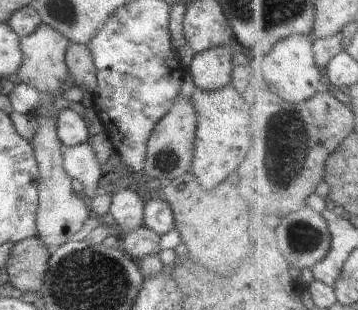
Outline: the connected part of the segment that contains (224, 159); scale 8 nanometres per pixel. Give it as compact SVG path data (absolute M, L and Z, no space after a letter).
M231 84L213 91L193 87L190 102L196 113L193 173L203 189L213 189L239 167L249 145L250 104Z

